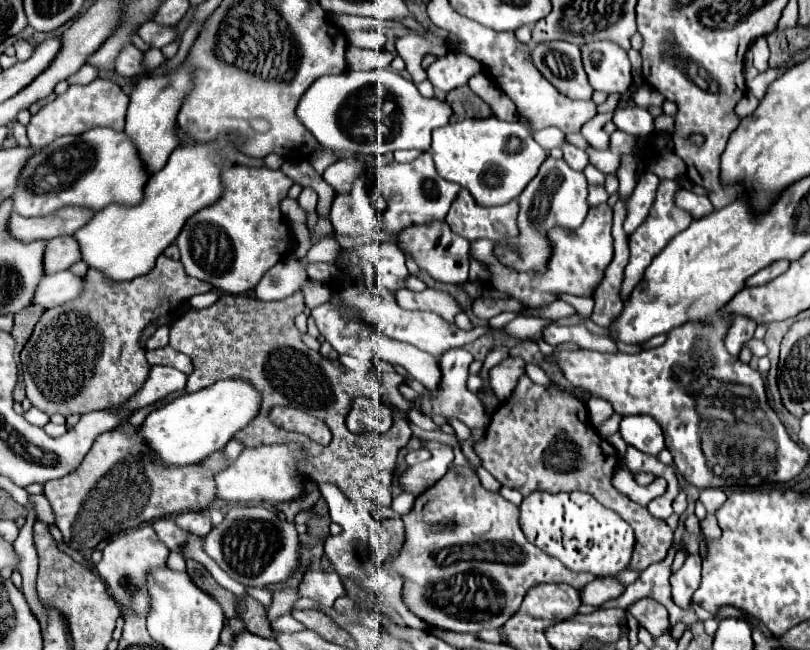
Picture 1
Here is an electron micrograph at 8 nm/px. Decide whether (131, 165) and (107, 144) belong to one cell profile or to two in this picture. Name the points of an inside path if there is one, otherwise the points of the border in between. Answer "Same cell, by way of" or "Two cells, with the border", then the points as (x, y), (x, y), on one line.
Same cell, by way of (110, 163)

